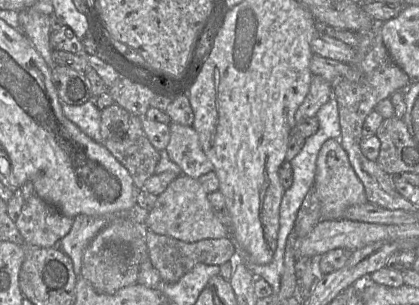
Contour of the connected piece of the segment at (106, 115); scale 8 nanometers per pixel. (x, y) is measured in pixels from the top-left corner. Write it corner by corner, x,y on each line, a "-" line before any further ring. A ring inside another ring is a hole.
114,103
101,110
100,129
101,144
128,170
137,190
143,189
145,181
155,173
160,152
149,141
140,117

